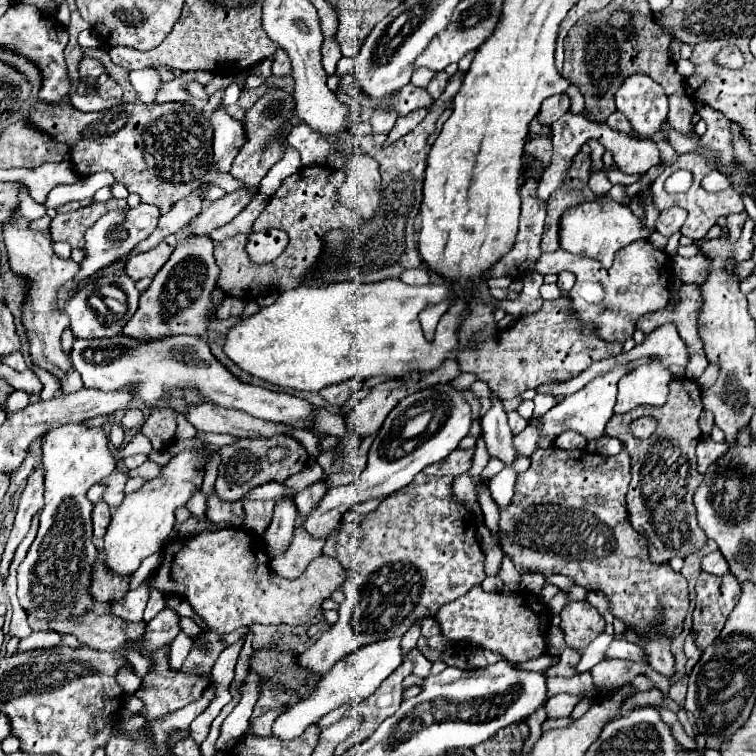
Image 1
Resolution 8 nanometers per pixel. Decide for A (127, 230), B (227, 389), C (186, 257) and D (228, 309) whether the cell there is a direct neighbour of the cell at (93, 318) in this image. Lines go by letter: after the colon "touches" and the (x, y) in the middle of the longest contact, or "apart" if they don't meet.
A: touches (88, 279)
B: touches (98, 338)
C: touches (133, 314)
D: apart

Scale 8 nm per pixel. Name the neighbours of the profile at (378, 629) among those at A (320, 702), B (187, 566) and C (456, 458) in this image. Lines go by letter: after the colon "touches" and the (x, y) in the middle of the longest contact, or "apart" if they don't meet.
A: touches (357, 650)
B: touches (345, 578)
C: touches (437, 475)

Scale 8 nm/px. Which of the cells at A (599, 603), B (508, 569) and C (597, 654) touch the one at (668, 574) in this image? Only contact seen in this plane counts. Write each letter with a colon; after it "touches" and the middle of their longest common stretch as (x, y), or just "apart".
A: touches (602, 594)
B: touches (514, 563)
C: apart

